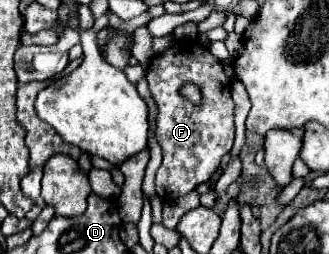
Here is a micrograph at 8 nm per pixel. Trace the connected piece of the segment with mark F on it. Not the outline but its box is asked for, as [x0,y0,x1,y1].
[146,40,234,202]

